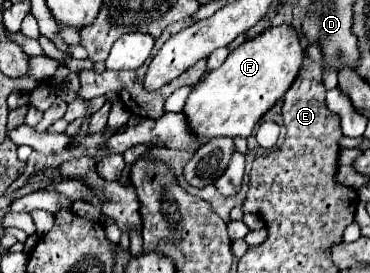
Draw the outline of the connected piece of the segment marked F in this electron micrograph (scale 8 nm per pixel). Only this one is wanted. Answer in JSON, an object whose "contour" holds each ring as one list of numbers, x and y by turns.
{"contour":[[290,25,270,27,258,37,244,41,218,69,208,71,206,77,190,91,182,109,190,131,198,139,248,139,260,117,290,89,302,59,304,51,300,47,300,35]]}

